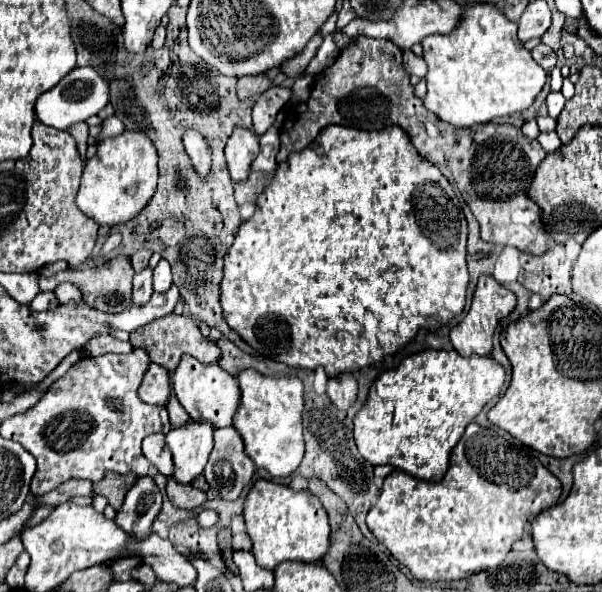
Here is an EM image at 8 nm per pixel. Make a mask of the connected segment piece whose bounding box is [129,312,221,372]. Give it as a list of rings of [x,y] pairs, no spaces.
[[[171,312],[169,316],[161,316],[157,320],[151,320],[149,324],[133,330],[129,340],[135,348],[145,350],[149,354],[149,360],[153,360],[155,364],[161,364],[163,368],[167,368],[171,372],[177,368],[183,354],[191,354],[203,364],[215,364],[221,356],[219,346],[215,342],[211,342],[209,338],[203,338],[203,334],[199,332],[195,320],[191,316],[185,316],[185,314],[177,316],[177,314]]]

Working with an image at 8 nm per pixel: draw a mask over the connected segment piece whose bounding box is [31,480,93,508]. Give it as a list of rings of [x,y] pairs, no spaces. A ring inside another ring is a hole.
[[[67,480],[65,484],[61,484],[53,492],[47,492],[41,498],[39,496],[31,498],[31,502],[35,506],[53,506],[55,508],[59,504],[65,504],[73,496],[89,496],[91,490],[93,490],[93,484],[89,480]]]

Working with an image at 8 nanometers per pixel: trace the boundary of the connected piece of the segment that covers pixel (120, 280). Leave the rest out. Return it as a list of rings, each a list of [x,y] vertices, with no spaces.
[[[115,256],[115,258],[107,260],[105,264],[89,266],[83,270],[65,270],[51,278],[39,274],[37,282],[39,282],[39,290],[43,290],[43,292],[55,290],[61,282],[71,282],[81,290],[85,304],[89,304],[91,308],[97,308],[101,312],[121,312],[127,304],[131,304],[131,278],[133,278],[133,268],[131,268],[129,256]]]

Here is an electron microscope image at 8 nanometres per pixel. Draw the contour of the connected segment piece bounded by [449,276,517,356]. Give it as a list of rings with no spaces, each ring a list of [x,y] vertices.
[[[481,276],[479,282],[477,282],[477,288],[475,288],[475,294],[473,294],[473,302],[471,302],[471,308],[469,312],[465,314],[465,318],[451,328],[449,332],[449,338],[451,338],[451,344],[453,348],[461,354],[461,356],[473,356],[473,354],[479,354],[479,356],[485,356],[491,352],[491,340],[493,340],[493,332],[497,328],[497,324],[507,318],[511,314],[511,310],[515,308],[515,294],[507,288],[503,288],[499,282],[493,280],[493,276]]]

